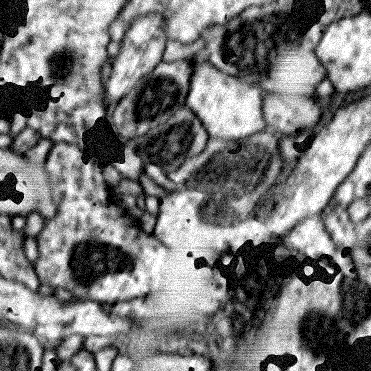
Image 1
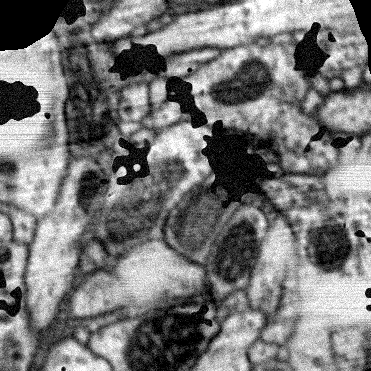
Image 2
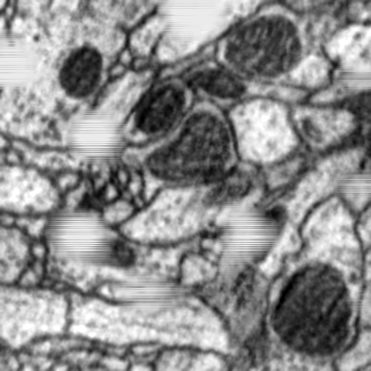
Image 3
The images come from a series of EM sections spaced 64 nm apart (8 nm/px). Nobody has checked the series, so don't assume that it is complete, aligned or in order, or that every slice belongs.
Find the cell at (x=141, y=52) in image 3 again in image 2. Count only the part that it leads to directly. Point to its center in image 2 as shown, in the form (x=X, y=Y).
(x=277, y=330)

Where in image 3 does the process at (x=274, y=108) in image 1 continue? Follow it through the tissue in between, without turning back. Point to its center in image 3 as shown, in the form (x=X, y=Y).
(x=321, y=128)

